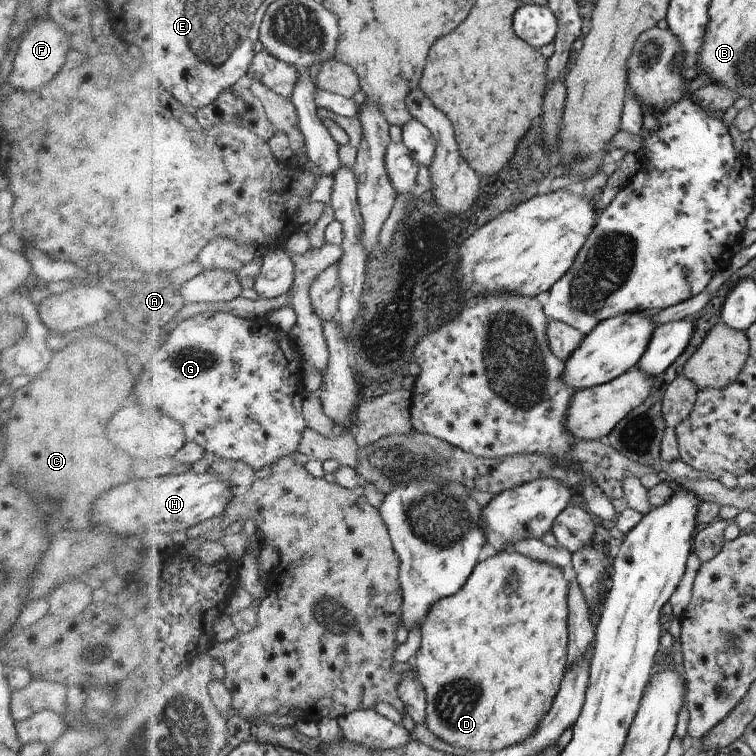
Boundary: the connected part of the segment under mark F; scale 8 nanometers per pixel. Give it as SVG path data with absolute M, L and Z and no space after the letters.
M46 17L31 30L26 30L24 36L21 36L19 49L7 78L6 84L9 85L10 91L35 91L48 84L48 81L61 71L70 49L69 33L60 28L54 19Z

